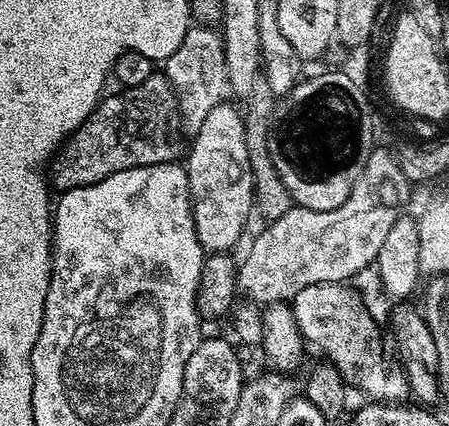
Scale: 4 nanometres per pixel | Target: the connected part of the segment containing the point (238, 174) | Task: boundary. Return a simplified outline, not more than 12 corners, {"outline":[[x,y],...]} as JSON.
{"outline":[[221,102],[184,161],[208,253],[234,249],[255,204],[243,114]]}

